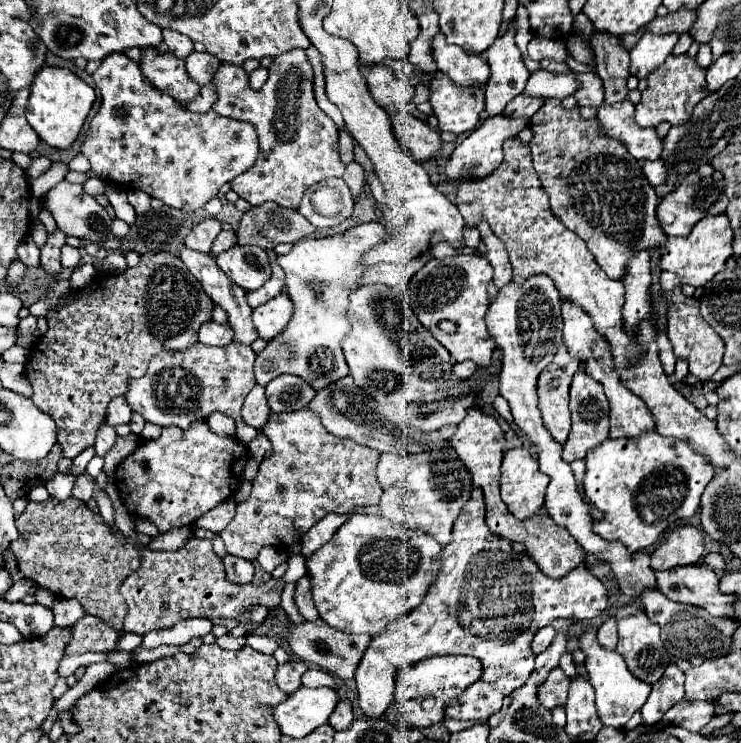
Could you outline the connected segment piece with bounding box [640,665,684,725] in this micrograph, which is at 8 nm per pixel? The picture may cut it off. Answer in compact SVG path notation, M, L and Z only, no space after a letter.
M668 665L664 675L652 685L652 693L646 699L642 711L642 723L654 725L662 715L680 699L684 699L684 673L676 665Z

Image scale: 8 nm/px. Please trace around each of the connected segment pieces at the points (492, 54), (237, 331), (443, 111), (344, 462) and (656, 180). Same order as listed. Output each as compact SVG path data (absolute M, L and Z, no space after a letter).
M516 19L508 23L504 35L488 47L486 59L492 69L492 79L486 83L486 111L488 115L500 115L506 103L524 91L524 85L530 77L522 55L514 43Z
M184 247L184 249L180 251L180 259L182 259L184 265L188 267L188 271L194 273L194 275L200 279L204 291L212 297L212 301L214 301L216 305L220 305L220 307L228 313L228 323L230 323L230 327L234 329L234 339L240 341L240 343L246 343L246 345L250 345L252 341L256 341L256 339L258 339L258 331L256 331L256 327L252 325L252 317L250 317L250 315L252 315L252 307L250 307L248 301L246 301L246 291L244 291L242 287L236 287L236 283L232 283L232 281L226 277L226 273L220 271L220 267L216 265L216 261L214 261L214 257L212 257L210 253L198 253L198 251L190 251L188 247Z
M438 73L430 81L430 105L440 131L466 133L478 127L484 111L484 85L458 87L446 75Z
M310 409L270 413L260 431L268 437L274 451L272 457L260 463L248 501L236 507L234 519L220 533L228 553L254 561L266 545L282 547L284 543L290 547L300 541L326 513L352 513L354 507L380 501L382 487L376 477L378 451L330 435Z
M660 159L658 161L642 161L642 169L644 169L644 175L650 181L650 185L660 185L666 177L666 169Z

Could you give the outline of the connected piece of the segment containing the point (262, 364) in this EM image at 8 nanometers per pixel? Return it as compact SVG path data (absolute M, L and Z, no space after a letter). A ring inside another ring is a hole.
M360 223L350 227L340 235L320 237L320 239L304 239L292 247L290 253L280 255L278 263L286 273L286 293L294 303L294 315L288 327L268 345L262 353L256 355L254 375L256 383L266 387L274 377L286 371L294 371L294 375L302 377L314 389L322 389L340 377L348 375L348 365L340 343L344 335L350 331L348 319L348 295L360 287L360 279L368 265L362 261L364 253L384 241L388 235L386 225L382 223ZM316 353L316 371L312 365Z

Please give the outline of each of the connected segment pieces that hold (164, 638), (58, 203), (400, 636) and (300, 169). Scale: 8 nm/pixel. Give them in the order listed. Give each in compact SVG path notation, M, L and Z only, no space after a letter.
M184 619L170 629L158 629L142 635L144 649L156 649L158 645L184 645L194 637L204 637L212 631L210 619Z
M58 183L48 191L48 209L66 235L98 243L110 233L110 215L94 197L82 193L82 185Z
M477 489L472 491L470 501L462 507L462 513L454 521L452 541L442 549L442 567L426 599L412 613L392 621L384 633L372 637L354 677L360 709L370 717L382 715L394 701L396 675L406 665L416 665L434 655L474 655L482 661L484 673L446 707L446 715L452 719L486 719L496 713L502 699L522 687L534 671L534 653L530 643L540 627L550 625L556 617L594 619L606 609L606 587L586 569L586 563L580 563L574 573L568 573L562 579L548 579L530 559L526 559L526 555L514 553L510 541L488 529L484 521L484 495Z
M292 49L288 53L282 53L280 57L274 57L268 71L270 71L270 75L268 75L268 81L264 83L264 87L254 91L250 87L250 77L242 67L232 65L232 63L222 63L218 73L212 79L216 95L218 95L212 109L230 119L250 121L256 127L256 133L260 139L260 155L258 155L256 163L246 173L238 175L236 179L230 181L232 189L242 199L246 199L250 205L274 201L282 207L298 207L300 199L308 187L312 187L318 181L328 179L328 177L342 177L344 163L340 161L340 155L338 155L338 129L332 123L332 119L328 119L328 115L324 115L324 111L320 111L320 107L316 107L316 99L314 99L314 91L312 91L314 75L312 75L312 67L308 65L308 57L306 57L304 49Z

